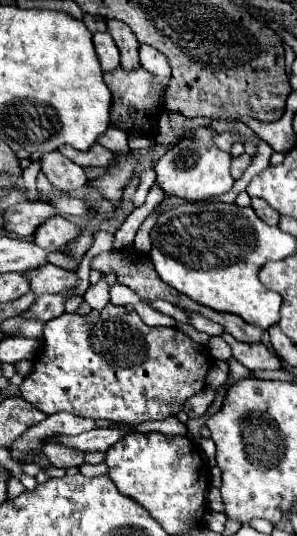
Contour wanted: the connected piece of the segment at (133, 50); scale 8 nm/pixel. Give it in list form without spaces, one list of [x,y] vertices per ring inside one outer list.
[[[107,21],[107,31],[113,35],[119,51],[121,51],[121,65],[125,69],[139,67],[139,41],[135,39],[135,33],[127,23],[123,21]]]

